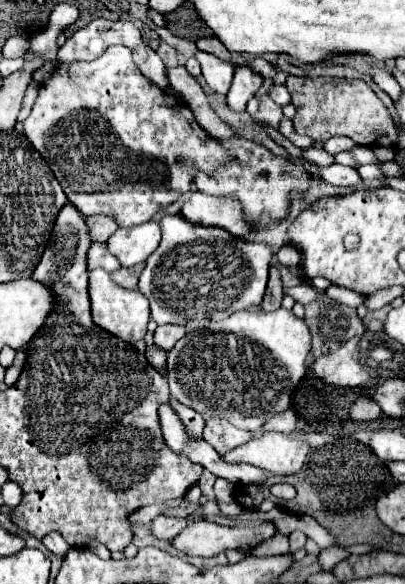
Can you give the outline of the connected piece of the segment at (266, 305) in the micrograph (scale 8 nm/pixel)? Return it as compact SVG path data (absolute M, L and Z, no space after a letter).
M275 266L269 268L269 284L265 290L265 298L261 302L261 308L265 312L273 312L277 308L281 308L281 298L283 298L283 290L281 290L281 276L279 270Z

